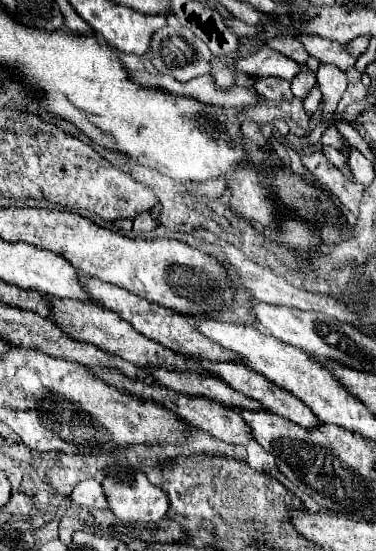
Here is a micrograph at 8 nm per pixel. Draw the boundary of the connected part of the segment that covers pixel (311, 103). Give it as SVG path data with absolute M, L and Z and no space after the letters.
M318 84L311 89L309 95L304 99L304 108L309 117L311 117L317 110L317 106L322 99Z

